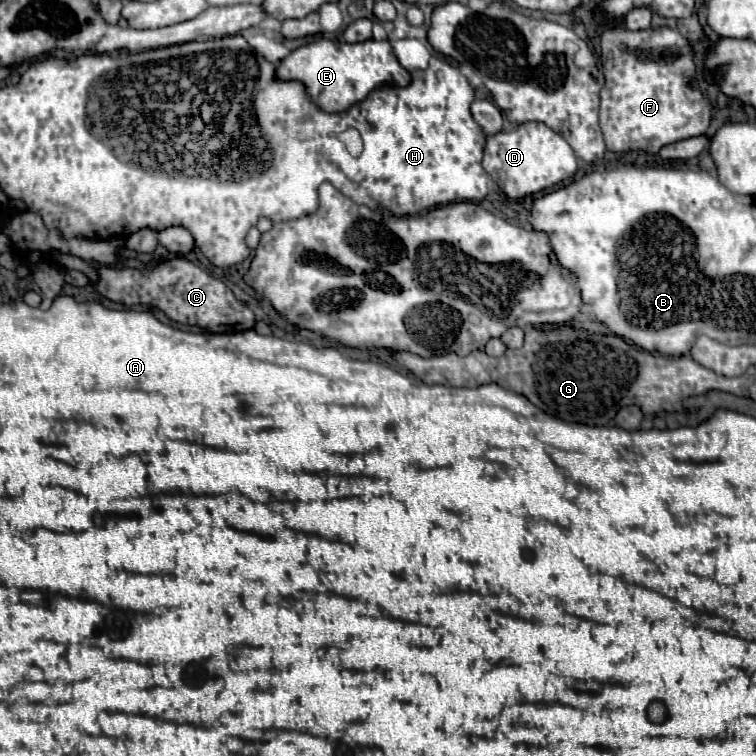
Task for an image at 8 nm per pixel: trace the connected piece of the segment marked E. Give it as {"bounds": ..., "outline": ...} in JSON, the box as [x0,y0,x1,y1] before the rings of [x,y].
{"bounds":[275,39,411,113],"outline":[[[317,39],[291,51],[277,63],[275,79],[299,81],[307,87],[307,97],[327,113],[339,113],[347,107],[363,101],[373,89],[381,85],[405,87],[411,77],[393,57],[389,41],[363,41],[363,43],[341,43],[329,39]]]}

